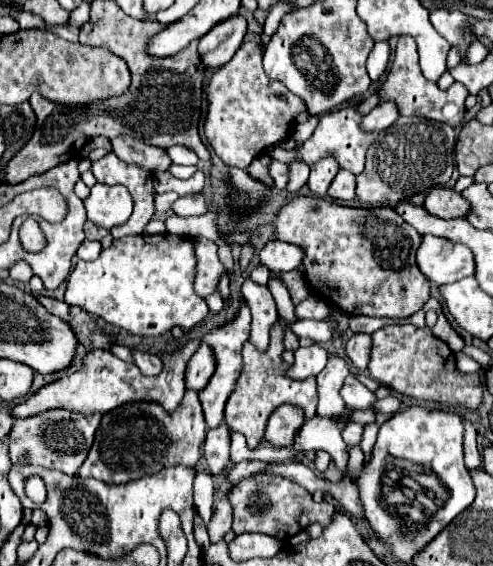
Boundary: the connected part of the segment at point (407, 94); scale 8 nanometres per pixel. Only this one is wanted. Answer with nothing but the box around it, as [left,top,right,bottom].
[377,36,467,128]

